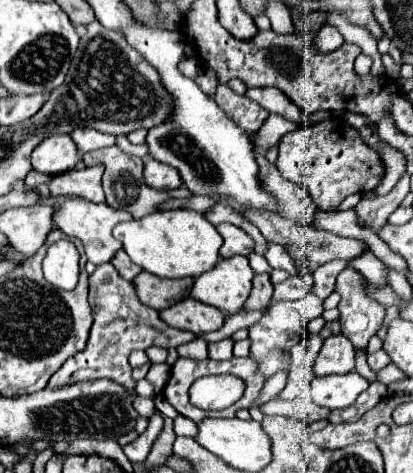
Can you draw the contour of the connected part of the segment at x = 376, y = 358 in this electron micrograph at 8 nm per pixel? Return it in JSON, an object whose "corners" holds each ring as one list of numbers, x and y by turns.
{"corners":[[381,348,381,350,373,352,373,354,369,354,369,356,367,356,367,362,369,362,369,368,371,368,373,372,377,372,377,370,381,370,383,366,387,366,391,360,387,358,387,352]]}

